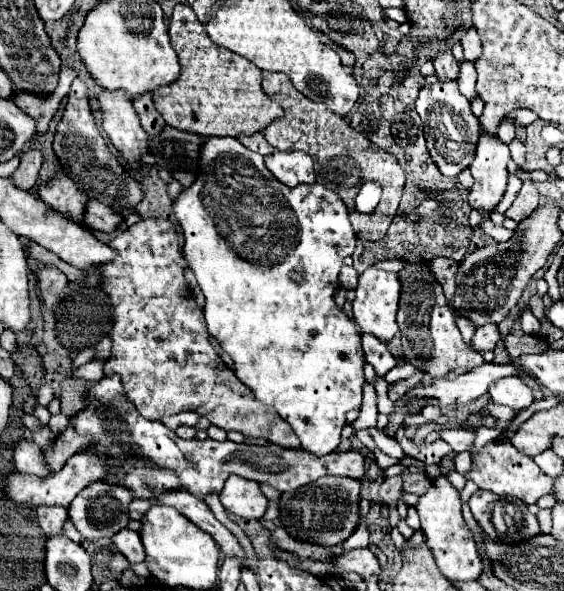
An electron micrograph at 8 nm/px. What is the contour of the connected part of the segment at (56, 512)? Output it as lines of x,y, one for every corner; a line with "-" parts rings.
42,506
42,508
36,508
36,512
38,512
40,528
48,536
54,536
54,534
62,532
62,526
68,518
68,512
62,506

